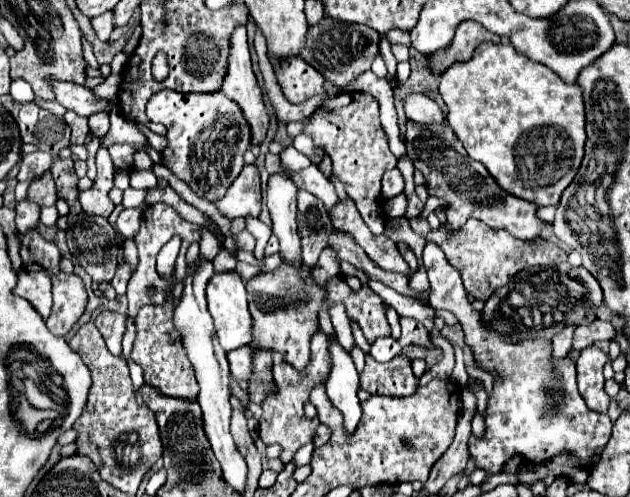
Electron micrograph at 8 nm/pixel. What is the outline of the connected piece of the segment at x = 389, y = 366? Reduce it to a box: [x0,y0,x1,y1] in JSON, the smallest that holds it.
[360,353,418,397]

